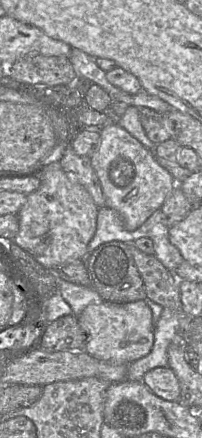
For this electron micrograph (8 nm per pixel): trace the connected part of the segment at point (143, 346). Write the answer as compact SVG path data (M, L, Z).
M144 300L90 304L78 316L78 322L85 333L84 351L96 359L129 365L148 355L153 347L155 325Z

